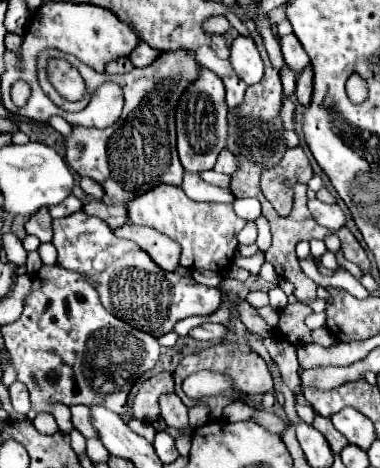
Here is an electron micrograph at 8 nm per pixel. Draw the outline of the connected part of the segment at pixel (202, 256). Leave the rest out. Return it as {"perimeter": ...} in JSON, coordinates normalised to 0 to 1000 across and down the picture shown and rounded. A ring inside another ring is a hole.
{"perimeter":[[[424,393],[403,406],[355,419],[355,427],[334,432],[334,474],[397,483],[445,509],[455,509],[476,526],[471,564],[492,577],[566,577],[587,581],[624,538],[624,504],[650,479],[650,470],[629,466],[613,449],[613,436],[571,436],[571,432],[513,432],[487,419],[471,397]]]}

